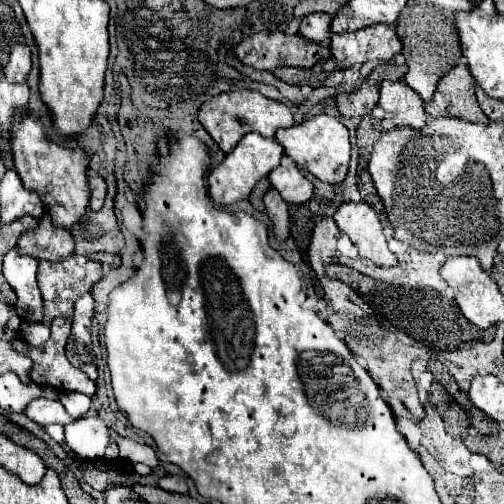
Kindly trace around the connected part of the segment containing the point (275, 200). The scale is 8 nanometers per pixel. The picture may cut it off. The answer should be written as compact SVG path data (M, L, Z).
M270 188L264 196L266 212L274 224L274 238L278 242L284 242L290 236L290 216L288 216L288 204L280 198L280 194Z

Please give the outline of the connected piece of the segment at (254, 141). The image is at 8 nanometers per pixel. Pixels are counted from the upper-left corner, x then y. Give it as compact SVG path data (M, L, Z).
M256 132L246 134L236 144L236 148L230 154L226 154L226 158L216 168L210 170L210 174L208 174L208 192L210 192L210 198L216 204L222 204L222 206L228 206L228 204L234 204L238 200L248 198L250 192L252 192L252 188L256 186L256 182L260 178L268 176L280 164L282 154L284 154L284 150L282 150L282 146L274 138L262 138Z

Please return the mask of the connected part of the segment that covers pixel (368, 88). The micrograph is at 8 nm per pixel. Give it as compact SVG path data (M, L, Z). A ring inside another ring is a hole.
M368 78L360 84L358 90L350 94L338 94L336 104L342 116L366 116L370 110L378 104L378 90L380 90L380 80Z

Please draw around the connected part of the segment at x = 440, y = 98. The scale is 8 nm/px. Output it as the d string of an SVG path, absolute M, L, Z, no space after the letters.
M460 62L438 84L438 90L430 102L426 102L426 114L430 118L460 118L466 122L488 122L474 96L474 80L468 66Z

